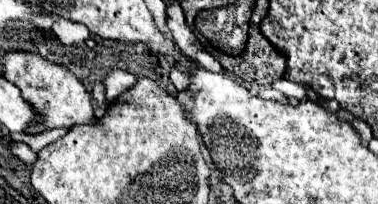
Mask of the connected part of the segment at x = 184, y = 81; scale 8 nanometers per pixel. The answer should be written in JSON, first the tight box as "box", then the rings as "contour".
{"box":[170,68,188,92],"contour":[[[172,68],[170,72],[170,78],[172,78],[172,84],[174,88],[180,92],[180,90],[186,90],[188,88],[188,74],[186,72],[180,72],[180,68]]]}

